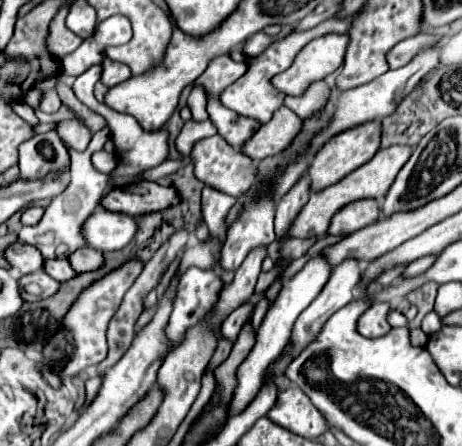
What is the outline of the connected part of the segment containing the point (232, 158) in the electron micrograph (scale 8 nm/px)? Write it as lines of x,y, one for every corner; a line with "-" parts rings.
216,134
215,138
200,140
194,146
190,158
194,164
194,172
198,174
198,178
204,184
208,184
208,186
212,186
224,194
230,194
234,198
242,196
254,184
254,180
258,176
258,164
252,158
248,158
242,150
232,148
219,134

